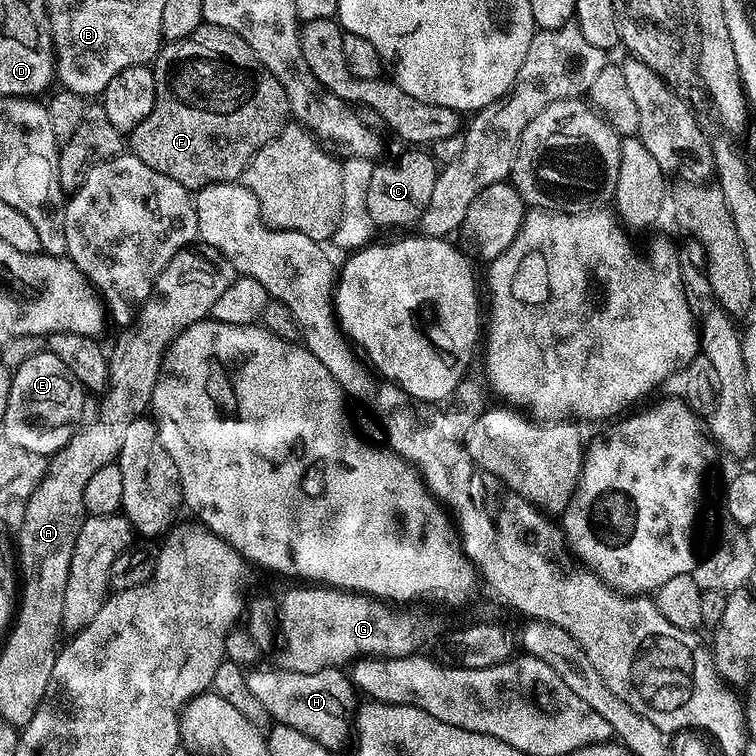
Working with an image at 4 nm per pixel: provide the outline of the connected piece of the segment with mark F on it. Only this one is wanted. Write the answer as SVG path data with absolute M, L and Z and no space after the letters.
M205 22L194 30L194 34L181 40L165 43L157 52L151 70L154 74L154 90L156 91L154 110L150 110L150 114L146 114L146 118L142 118L140 125L130 133L130 152L146 166L150 166L150 170L158 170L158 174L166 174L166 178L174 178L174 182L178 182L183 188L199 190L208 184L231 184L239 181L254 158L254 154L258 154L258 150L262 150L262 146L269 144L283 130L284 125L289 123L288 99L286 90L282 90L282 82L278 82L278 78L274 78L274 74L270 74L270 70L266 70L266 66L262 66L262 62L256 57L254 50L250 50L250 46L246 46L246 42L242 42L242 38L238 38L238 34L234 34L222 26L214 26Z

